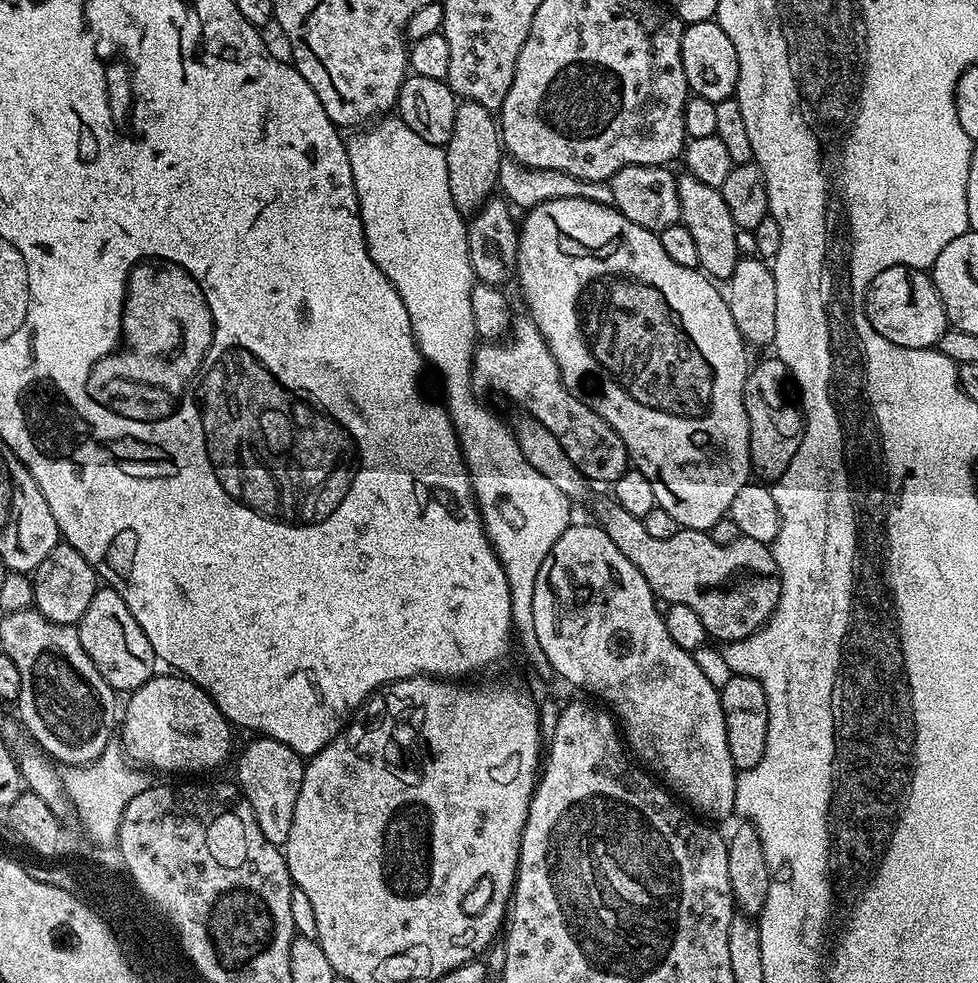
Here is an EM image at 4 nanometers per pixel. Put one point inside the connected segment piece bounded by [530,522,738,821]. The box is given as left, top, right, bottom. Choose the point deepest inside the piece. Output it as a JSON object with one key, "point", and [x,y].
{"point":[595,616]}

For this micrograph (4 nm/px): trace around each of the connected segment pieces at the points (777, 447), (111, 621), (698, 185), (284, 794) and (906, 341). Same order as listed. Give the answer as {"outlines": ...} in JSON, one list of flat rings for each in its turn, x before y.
{"outlines":[[[775,358,769,360,760,360,751,365,748,377,744,383,744,409,746,418,750,426,750,462,752,463,752,472,755,473,761,481,775,482,782,474,786,474,786,466,794,462,794,454,798,446,802,446,804,437,804,414,798,407,797,401,788,393,788,384,790,388,790,373,784,363]],[[97,587,94,598,90,598,90,606,86,606,86,614,82,614,78,627,82,650,90,654,90,662,98,666,98,674,102,674,102,678,106,678,106,682,117,693,131,694,157,675,158,661,150,646,150,638,142,634,142,626,134,622,134,614,130,614,126,602,118,598,113,588]],[[687,174,676,181,678,202,680,203,680,223,690,230,698,249,699,271,716,282,727,282,734,274,734,266,742,259,736,241,737,227,734,218,730,218,730,206,722,198,719,188,706,186,698,178]],[[262,736,252,738,236,764,235,783,250,802,262,834,266,834,270,843,277,846,282,846,290,834,290,826,294,822,294,806,298,802,298,790,302,790,305,763,305,757,290,750,290,746]],[[890,266,882,270,882,274,878,274,878,278,874,278,864,292,864,313,870,326,874,326,882,338,894,342,894,346,937,347,942,334,950,327,942,298,931,275,922,268]]]}

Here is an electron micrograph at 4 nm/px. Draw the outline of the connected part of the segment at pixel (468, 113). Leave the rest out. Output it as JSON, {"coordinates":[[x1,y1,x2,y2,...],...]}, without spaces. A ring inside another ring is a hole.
{"coordinates":[[469,100,457,103,454,130,446,145,446,166,450,198,454,198,454,206,460,213,475,214,497,191,500,162,505,156,493,109,478,106,478,102]]}

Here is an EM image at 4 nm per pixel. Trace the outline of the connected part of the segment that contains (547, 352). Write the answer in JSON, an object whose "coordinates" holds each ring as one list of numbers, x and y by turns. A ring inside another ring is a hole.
{"coordinates":[[524,314,517,315,512,321,511,336,512,340,481,343,473,351,472,387,480,394,492,391,505,396,524,414,550,430,562,450,566,450,566,458,570,458,589,481,617,480,630,467,628,447,622,438,564,383,558,362,533,320]]}

